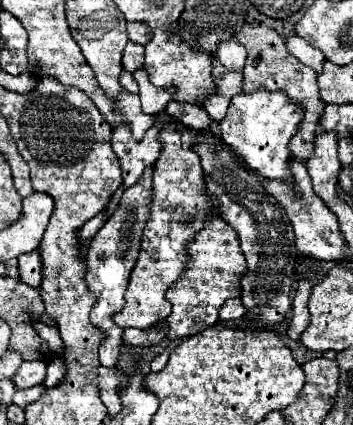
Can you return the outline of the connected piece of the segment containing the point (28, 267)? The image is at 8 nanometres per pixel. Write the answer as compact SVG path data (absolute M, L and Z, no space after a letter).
M34 250L30 254L18 256L18 270L20 270L20 280L32 288L40 286L42 278L42 266L40 266L40 254Z

